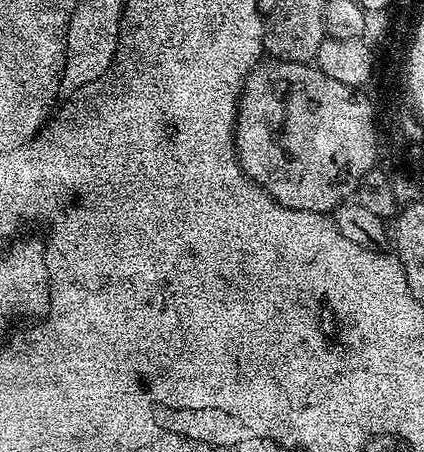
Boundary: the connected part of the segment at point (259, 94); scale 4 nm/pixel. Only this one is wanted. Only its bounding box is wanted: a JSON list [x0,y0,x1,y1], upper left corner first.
[236,61,378,213]

